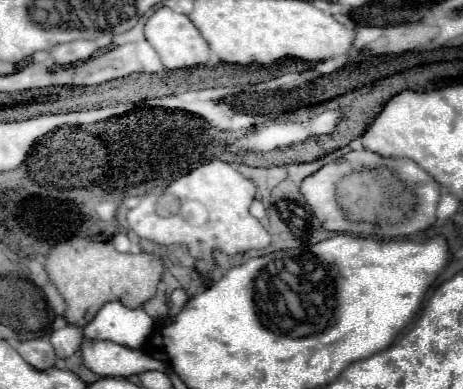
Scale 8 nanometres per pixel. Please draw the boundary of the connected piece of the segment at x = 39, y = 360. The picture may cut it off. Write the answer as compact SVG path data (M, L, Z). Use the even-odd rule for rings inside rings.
M47 338L25 340L25 342L19 344L17 352L19 352L19 354L21 354L21 356L31 364L31 366L41 368L41 370L51 368L51 366L55 364L55 360L57 360L55 350L53 350L53 346L49 344Z

